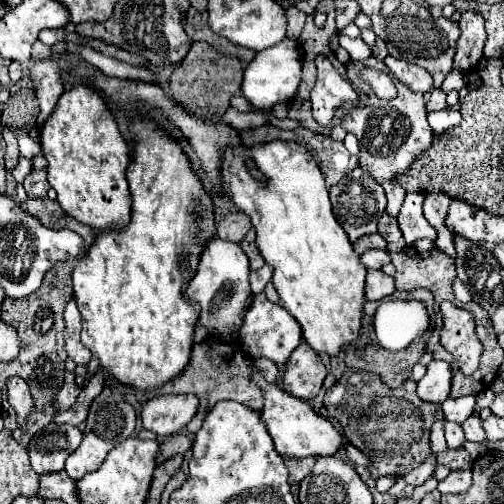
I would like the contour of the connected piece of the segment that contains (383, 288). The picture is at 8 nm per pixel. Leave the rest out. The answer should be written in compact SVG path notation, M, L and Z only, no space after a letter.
M367 271L365 281L365 299L367 301L381 301L395 291L393 277L385 275L383 271Z

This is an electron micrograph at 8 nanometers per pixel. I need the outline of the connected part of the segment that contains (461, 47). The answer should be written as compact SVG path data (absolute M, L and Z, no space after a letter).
M465 11L461 15L459 25L461 25L461 37L457 41L453 69L467 75L477 67L477 59L483 57L483 45L485 45L483 15L477 11Z

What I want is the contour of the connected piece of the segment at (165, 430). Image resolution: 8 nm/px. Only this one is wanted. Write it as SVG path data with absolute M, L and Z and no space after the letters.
M163 395L147 401L141 411L143 427L167 437L181 431L195 415L199 399L195 395Z

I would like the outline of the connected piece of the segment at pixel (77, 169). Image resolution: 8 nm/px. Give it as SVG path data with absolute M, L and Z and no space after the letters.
M83 83L67 89L43 123L39 141L47 159L47 181L57 191L65 213L95 231L127 225L131 217L131 193L125 179L129 147L97 89Z

